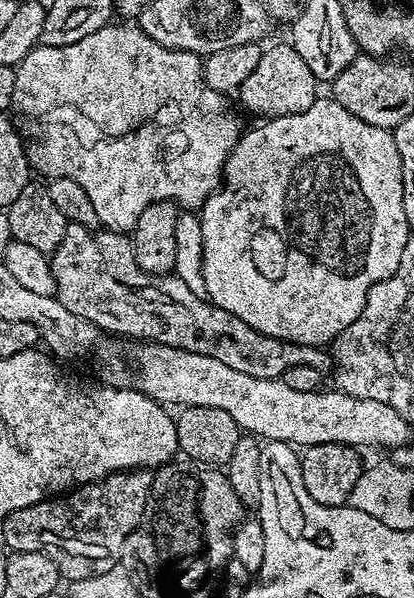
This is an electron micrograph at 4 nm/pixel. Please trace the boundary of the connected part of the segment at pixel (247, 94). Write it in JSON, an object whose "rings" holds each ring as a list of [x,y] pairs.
{"rings":[[[290,42],[277,43],[264,48],[255,69],[237,90],[237,97],[244,107],[260,118],[277,118],[279,116],[297,116],[311,109],[311,105],[319,97],[319,81],[307,66],[307,61],[300,56]]]}

